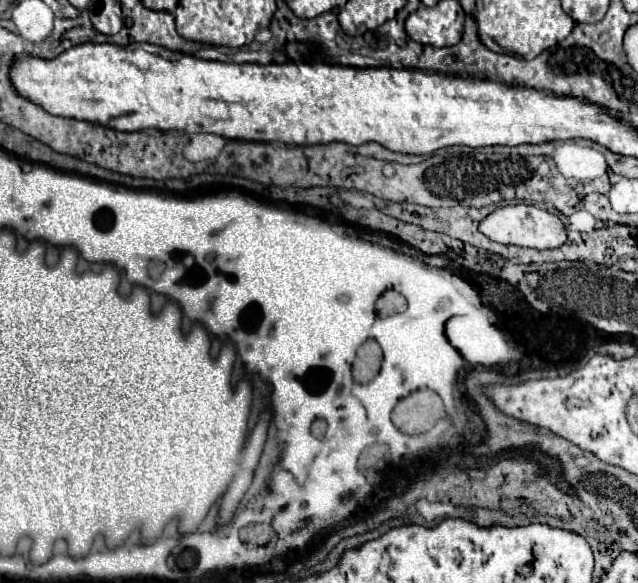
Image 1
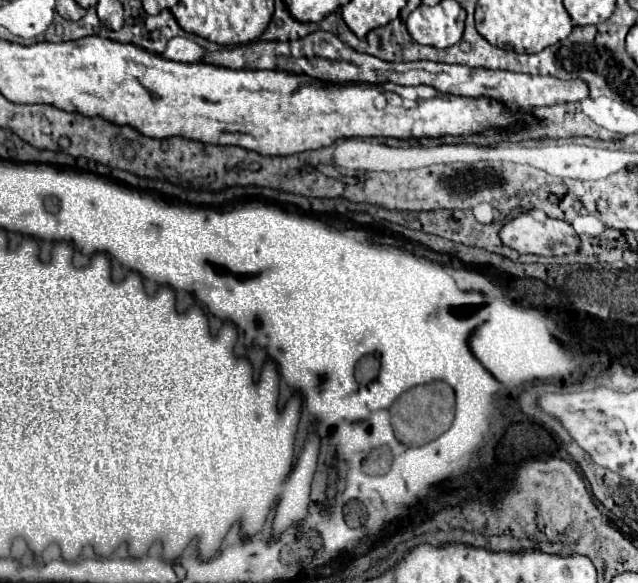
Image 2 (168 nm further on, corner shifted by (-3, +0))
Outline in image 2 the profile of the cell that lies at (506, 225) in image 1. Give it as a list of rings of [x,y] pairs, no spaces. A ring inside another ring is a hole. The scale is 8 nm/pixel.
[[[528,211],[510,219],[500,229],[504,245],[518,253],[534,255],[566,255],[578,251],[578,235],[570,223],[546,217],[544,221],[534,219]]]

